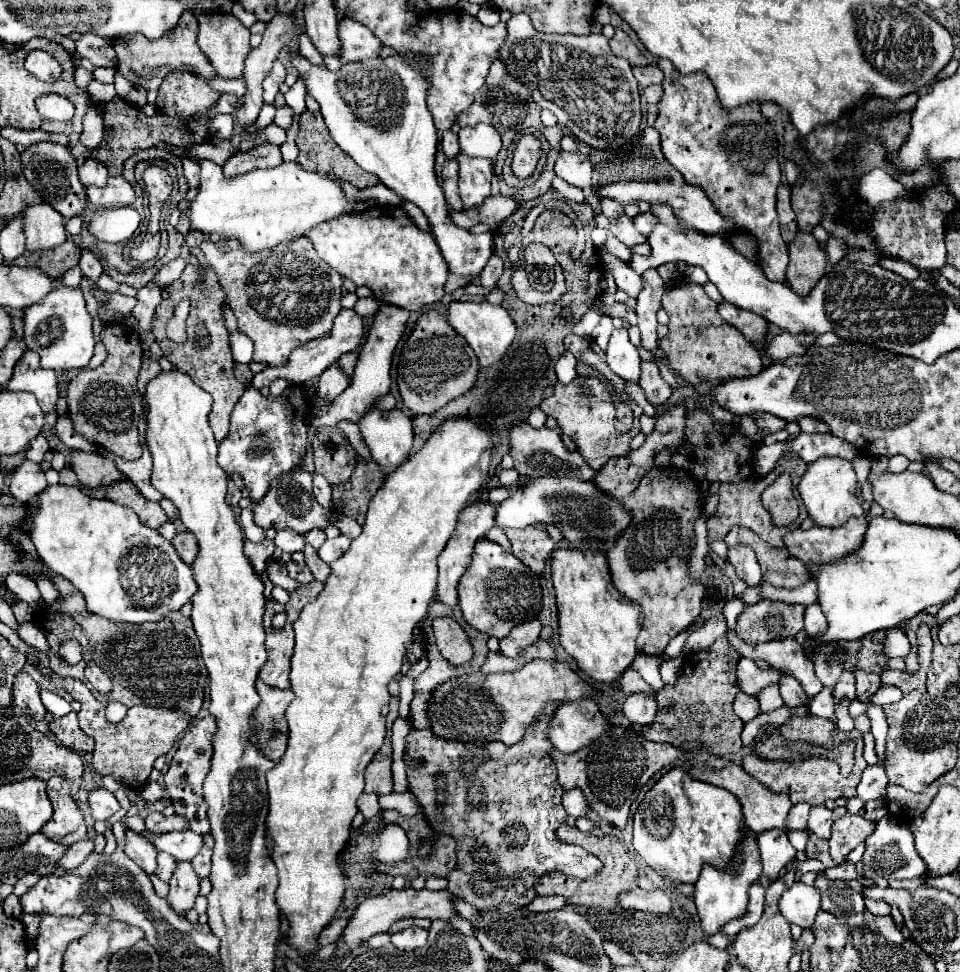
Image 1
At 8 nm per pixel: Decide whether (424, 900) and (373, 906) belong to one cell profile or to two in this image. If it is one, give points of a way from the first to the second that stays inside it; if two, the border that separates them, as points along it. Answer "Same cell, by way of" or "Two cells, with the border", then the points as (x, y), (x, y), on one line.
Same cell, by way of (399, 909)

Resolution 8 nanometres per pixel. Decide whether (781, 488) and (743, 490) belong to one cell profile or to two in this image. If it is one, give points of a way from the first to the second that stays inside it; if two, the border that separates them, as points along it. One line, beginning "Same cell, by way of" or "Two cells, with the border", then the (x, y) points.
Two cells, with the border (768, 485), (762, 493), (761, 500), (762, 505), (772, 515), (774, 525), (788, 526), (798, 517)

